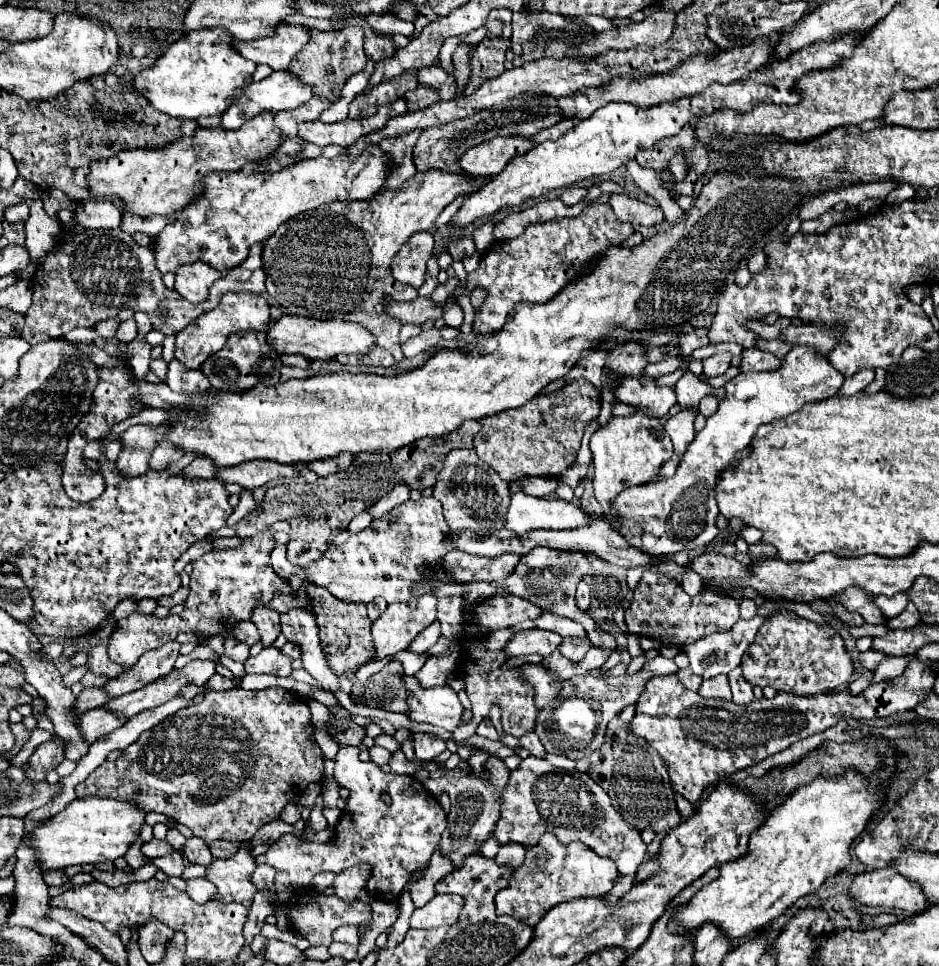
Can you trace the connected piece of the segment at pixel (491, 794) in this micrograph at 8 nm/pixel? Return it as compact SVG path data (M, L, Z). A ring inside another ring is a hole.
M491 757L487 761L487 769L489 769L489 781L481 781L479 777L467 777L461 771L449 771L445 777L441 779L431 779L427 777L423 781L423 785L435 795L439 797L443 791L449 793L451 797L451 809L447 813L447 829L443 831L441 837L441 851L453 861L455 867L459 867L463 863L463 857L473 853L473 843L475 841L485 841L489 837L489 833L495 829L497 821L499 821L499 807L501 807L501 791L507 785L507 773L509 769L505 767L505 763L497 757Z

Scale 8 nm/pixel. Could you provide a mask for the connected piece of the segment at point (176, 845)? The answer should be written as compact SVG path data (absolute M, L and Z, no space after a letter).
M169 829L169 833L167 833L167 843L169 843L175 851L183 851L185 841L187 841L187 839L185 839L177 829Z

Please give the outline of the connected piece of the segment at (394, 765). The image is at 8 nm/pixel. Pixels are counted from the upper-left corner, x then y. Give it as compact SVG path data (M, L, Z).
M395 751L395 753L391 753L389 767L391 767L393 773L401 773L401 775L413 775L413 773L417 771L417 767L405 759L403 751Z

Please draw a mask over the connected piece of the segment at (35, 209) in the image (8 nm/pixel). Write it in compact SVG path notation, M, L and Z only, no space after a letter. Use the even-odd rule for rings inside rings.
M27 199L27 207L31 209L31 215L25 223L27 229L27 239L25 245L31 253L31 263L35 267L35 259L41 263L43 257L47 255L47 251L55 249L55 245L61 239L61 229L59 223L53 221L45 209L43 209L43 201L33 201Z

